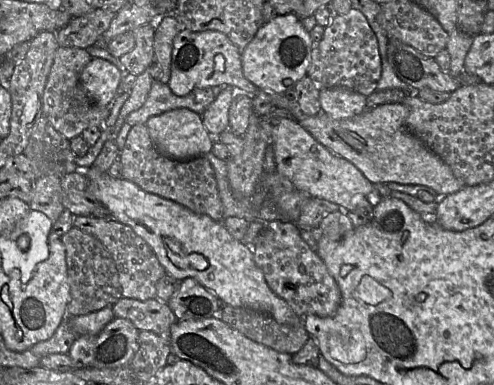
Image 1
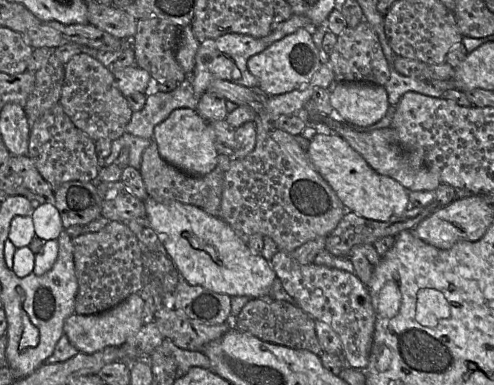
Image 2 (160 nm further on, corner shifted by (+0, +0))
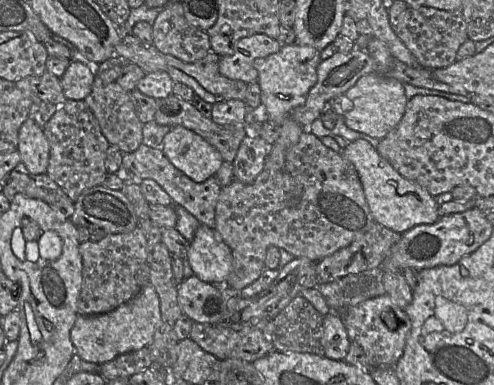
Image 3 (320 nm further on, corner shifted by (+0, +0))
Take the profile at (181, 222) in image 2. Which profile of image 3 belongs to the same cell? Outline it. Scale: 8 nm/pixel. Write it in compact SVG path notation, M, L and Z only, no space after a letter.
M204 224L199 226L190 242L187 259L201 281L226 284L232 267L232 253L215 229Z

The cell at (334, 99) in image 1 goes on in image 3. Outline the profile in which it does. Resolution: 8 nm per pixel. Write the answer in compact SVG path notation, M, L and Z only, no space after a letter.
M378 74L362 76L344 95L347 99L343 115L346 126L380 140L399 124L408 102L402 82Z

